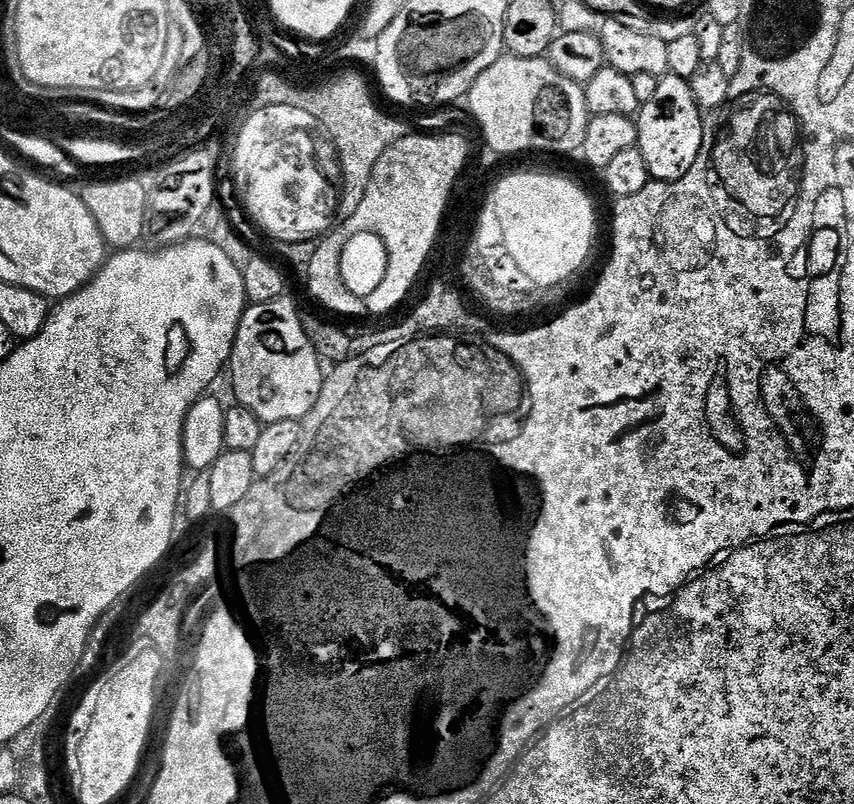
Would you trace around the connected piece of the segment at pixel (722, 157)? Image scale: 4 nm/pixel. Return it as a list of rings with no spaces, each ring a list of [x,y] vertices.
[[[748,88],[748,92],[735,97],[731,108],[728,133],[717,142],[716,149],[710,152],[712,166],[716,170],[723,195],[733,205],[740,204],[741,210],[748,215],[746,231],[769,240],[786,230],[796,212],[800,212],[800,200],[804,200],[804,180],[808,180],[808,128],[804,128],[804,119],[800,112],[796,112],[792,100],[776,92],[776,88]]]

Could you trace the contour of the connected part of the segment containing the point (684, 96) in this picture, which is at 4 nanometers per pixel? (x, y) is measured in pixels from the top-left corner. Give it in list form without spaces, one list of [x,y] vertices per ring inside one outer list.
[[[673,74],[659,77],[654,98],[643,104],[636,120],[636,142],[652,180],[677,180],[690,170],[690,166],[694,166],[694,162],[698,162],[705,151],[703,118],[687,79]]]

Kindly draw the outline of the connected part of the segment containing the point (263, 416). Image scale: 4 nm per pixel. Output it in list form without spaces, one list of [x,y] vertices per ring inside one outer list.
[[[283,295],[274,302],[245,307],[232,347],[230,377],[239,407],[251,410],[264,424],[303,421],[318,402],[326,379],[320,356],[303,329],[302,312],[288,299]]]

